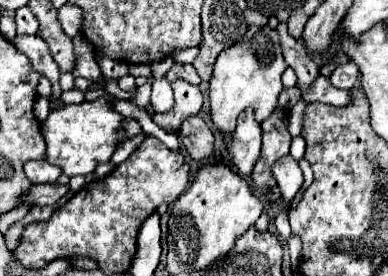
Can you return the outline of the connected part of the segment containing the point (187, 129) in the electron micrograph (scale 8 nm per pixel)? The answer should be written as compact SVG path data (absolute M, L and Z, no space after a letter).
M197 115L183 121L183 125L179 129L179 139L183 143L183 149L195 161L201 161L213 153L213 133L205 125L205 121Z

